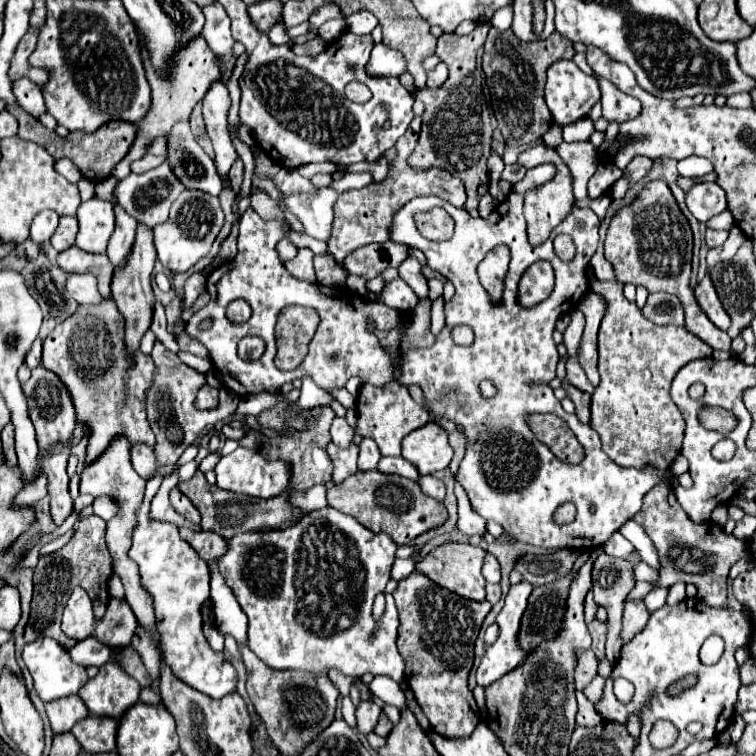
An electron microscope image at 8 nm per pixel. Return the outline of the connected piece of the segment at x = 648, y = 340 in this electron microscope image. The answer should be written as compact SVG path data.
M594 280L590 284L590 290L602 296L606 302L606 314L602 318L600 332L598 332L598 352L600 352L598 370L602 380L592 394L590 426L600 434L602 450L620 466L634 466L634 468L652 466L666 472L672 466L672 462L678 458L682 448L682 436L684 436L684 418L670 398L670 384L676 372L684 364L698 358L708 358L712 356L712 350L694 334L690 334L686 328L656 326L648 322L638 310L636 302L628 302L624 298L622 284L616 280L608 280L608 282Z

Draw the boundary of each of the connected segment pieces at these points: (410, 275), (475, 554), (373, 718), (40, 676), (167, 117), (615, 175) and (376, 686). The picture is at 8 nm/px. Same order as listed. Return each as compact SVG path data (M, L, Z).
M406 258L406 262L402 264L402 268L398 268L400 276L408 282L408 286L418 294L418 298L426 298L428 296L428 286L426 286L426 278L422 274L422 266L416 258Z
M442 544L440 548L432 550L422 562L416 564L416 570L422 570L432 582L436 582L442 588L448 588L450 592L468 598L468 600L484 600L484 578L480 574L480 568L484 564L486 550L470 544Z
M362 700L360 706L358 706L358 710L356 710L356 722L358 722L356 724L356 730L360 734L364 734L364 736L370 734L376 728L376 724L378 724L380 712L382 712L382 708L378 704L368 702L368 700Z
M42 638L42 640L36 640L32 644L26 644L24 646L24 662L34 678L34 688L38 690L38 694L44 702L50 702L50 700L62 698L62 696L78 694L78 690L88 680L86 668L70 662L70 658L64 654L64 648L58 642L54 642L54 638Z
M198 36L194 42L190 42L190 46L186 50L178 52L178 58L174 58L174 72L170 74L168 80L158 78L158 74L154 74L154 70L150 70L150 66L146 66L146 78L152 88L152 108L150 108L150 114L138 124L138 136L136 136L134 146L130 148L130 154L114 168L112 176L120 178L120 180L130 174L130 164L144 156L146 142L150 142L150 138L164 136L166 130L170 130L170 126L174 126L174 122L178 122L178 118L190 118L190 112L196 106L196 102L202 100L202 94L206 94L206 90L210 88L210 82L214 82L214 78L218 78L218 62L216 62L212 50L206 46L206 40L202 36Z
M600 163L588 183L588 197L596 199L606 193L623 172L613 163Z
M376 676L376 678L372 680L372 684L368 684L368 690L370 690L370 694L378 696L378 698L384 700L384 702L390 702L390 700L392 700L394 706L406 708L406 698L404 698L402 690L398 688L398 682L394 682L394 680L388 678L388 676Z

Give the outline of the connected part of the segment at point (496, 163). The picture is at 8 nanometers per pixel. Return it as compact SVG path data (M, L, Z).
M492 150L492 156L488 158L488 170L490 170L490 182L498 184L500 182L500 174L504 170L504 162L502 162L500 154L494 152L494 150Z

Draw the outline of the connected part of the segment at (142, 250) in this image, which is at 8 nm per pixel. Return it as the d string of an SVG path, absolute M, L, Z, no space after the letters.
M138 226L136 242L134 242L134 254L130 254L130 262L126 262L126 270L118 270L112 278L112 298L122 310L122 316L126 320L126 346L128 352L136 352L140 346L142 334L152 324L152 304L154 304L154 292L152 292L152 268L156 260L156 248L152 242L152 232L146 230L146 226Z

